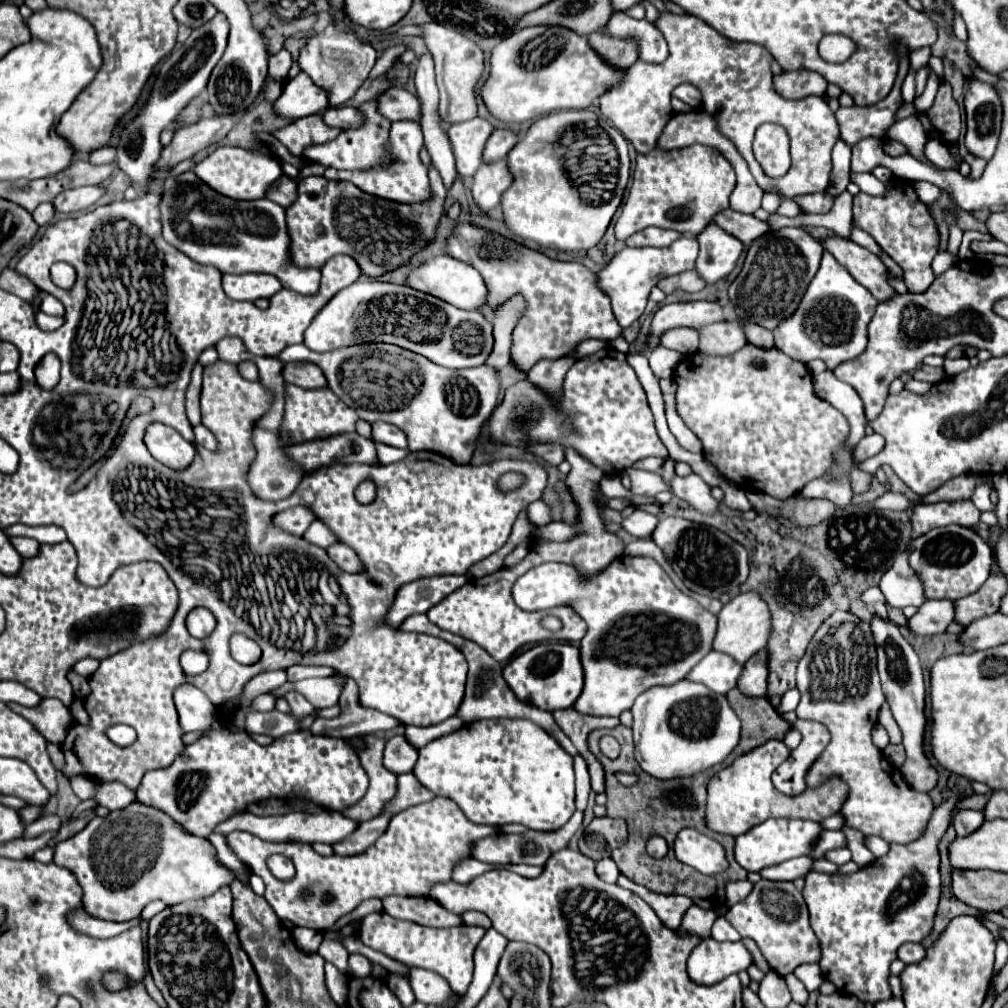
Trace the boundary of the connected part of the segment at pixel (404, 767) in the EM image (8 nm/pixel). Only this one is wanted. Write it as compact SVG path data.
M393 737L385 745L385 755L383 755L383 765L393 771L395 775L399 773L411 773L417 763L417 749L407 743L405 737Z

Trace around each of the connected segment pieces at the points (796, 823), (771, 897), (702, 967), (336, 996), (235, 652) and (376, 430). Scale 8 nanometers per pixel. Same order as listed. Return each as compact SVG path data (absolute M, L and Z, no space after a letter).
M769 819L753 827L751 831L737 837L735 845L735 859L747 872L760 872L766 867L783 863L787 859L807 855L813 841L819 837L821 827L813 821L799 821L799 819Z
M761 879L759 883L755 883L751 895L745 901L733 905L725 913L725 919L741 933L741 937L749 937L759 945L771 969L781 977L793 973L793 969L801 963L819 961L819 939L815 939L815 933L811 931L803 895L791 881Z
M713 937L701 939L687 959L687 973L695 983L713 985L727 975L751 965L751 955L743 943L719 943Z
M325 963L325 981L327 981L327 989L331 993L331 999L337 1005L345 1005L347 1003L347 975L339 973L331 963Z
M233 635L230 639L230 652L232 657L239 663L251 665L261 657L261 649L255 641L251 641L245 635Z
M377 421L371 427L373 427L373 437L379 443L385 443L385 445L391 445L391 447L405 447L407 445L407 437L405 437L403 429L395 427L395 425Z

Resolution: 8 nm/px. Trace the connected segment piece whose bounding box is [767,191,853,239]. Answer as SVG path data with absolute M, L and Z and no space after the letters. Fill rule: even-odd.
M841 193L833 207L829 209L829 213L825 215L809 215L809 213L801 213L797 217L783 217L779 213L773 213L769 217L769 225L773 229L781 229L781 227L827 227L831 231L835 231L839 237L849 239L852 230L853 220L853 196L850 193Z

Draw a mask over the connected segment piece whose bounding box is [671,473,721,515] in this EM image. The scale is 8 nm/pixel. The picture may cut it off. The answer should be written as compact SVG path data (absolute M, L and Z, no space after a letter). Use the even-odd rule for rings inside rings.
M691 473L689 477L675 477L671 481L671 491L679 499L691 503L691 507L695 507L703 515L721 513L721 501L711 495L711 487L695 473Z

